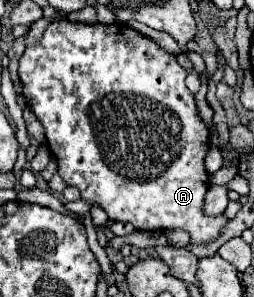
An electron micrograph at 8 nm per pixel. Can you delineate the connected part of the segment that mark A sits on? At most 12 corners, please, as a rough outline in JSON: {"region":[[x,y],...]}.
{"region":[[60,20],[22,94],[114,222],[220,238],[172,54]]}

